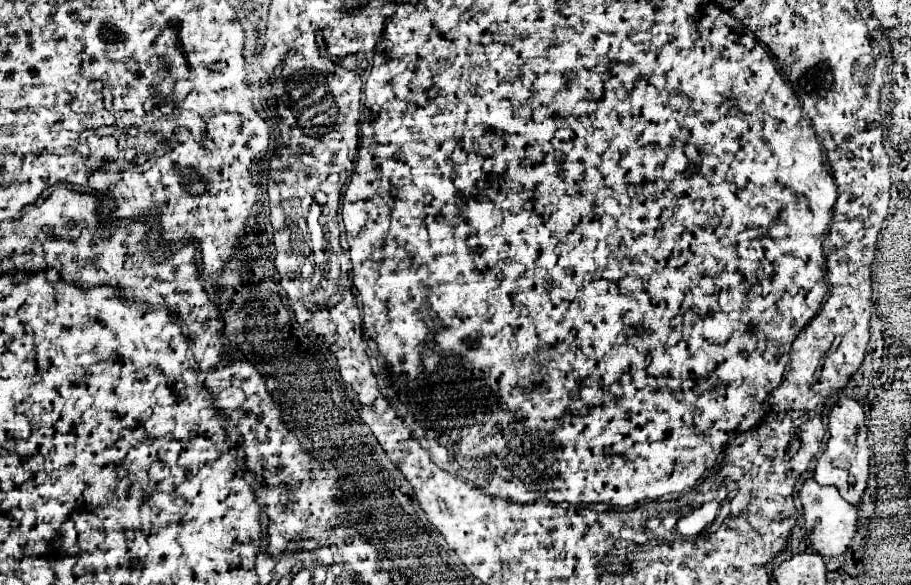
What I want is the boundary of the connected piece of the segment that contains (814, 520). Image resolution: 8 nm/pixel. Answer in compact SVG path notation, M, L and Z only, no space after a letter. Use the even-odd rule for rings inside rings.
M808 478L806 484L800 490L800 500L804 508L804 526L808 530L808 540L812 542L812 548L822 558L840 558L846 554L846 550L852 544L852 538L856 534L858 524L858 510L848 504L836 488L832 486L820 486L814 482L814 478Z

